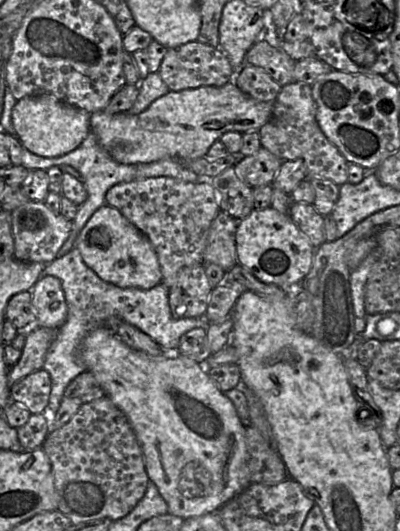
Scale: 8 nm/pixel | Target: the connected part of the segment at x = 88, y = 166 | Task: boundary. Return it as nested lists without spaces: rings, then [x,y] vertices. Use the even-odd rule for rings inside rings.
[[[92,131],[88,133],[87,137],[76,149],[60,157],[41,157],[23,148],[21,152],[21,165],[30,171],[39,169],[47,170],[52,166],[69,165],[80,173],[81,181],[83,182],[87,191],[87,198],[84,203],[78,207],[77,214],[72,221],[72,229],[67,239],[71,242],[71,244],[75,244],[75,241],[81,230],[86,225],[90,217],[95,213],[95,211],[106,204],[106,192],[115,184],[131,182],[134,180],[150,177],[173,177],[176,179],[181,179],[182,181],[190,182],[204,180],[201,179],[201,177],[199,177],[191,169],[189,169],[184,163],[173,158],[164,158],[151,163],[130,165],[121,164],[115,161],[99,144],[96,134]]]

